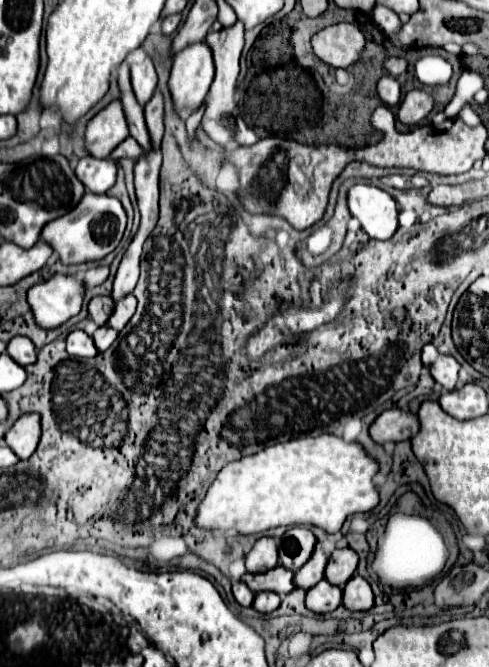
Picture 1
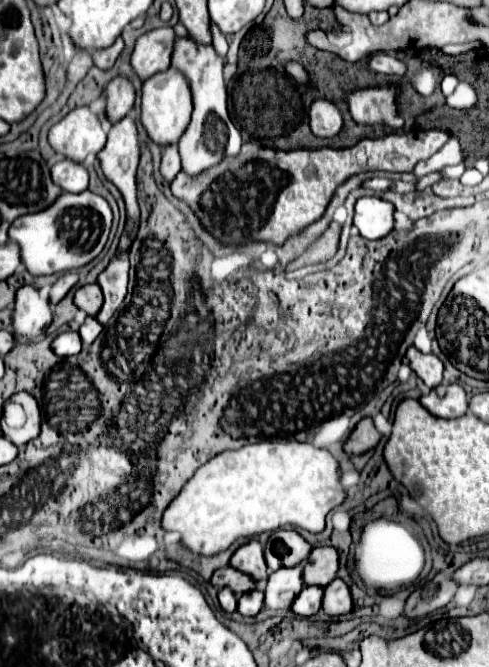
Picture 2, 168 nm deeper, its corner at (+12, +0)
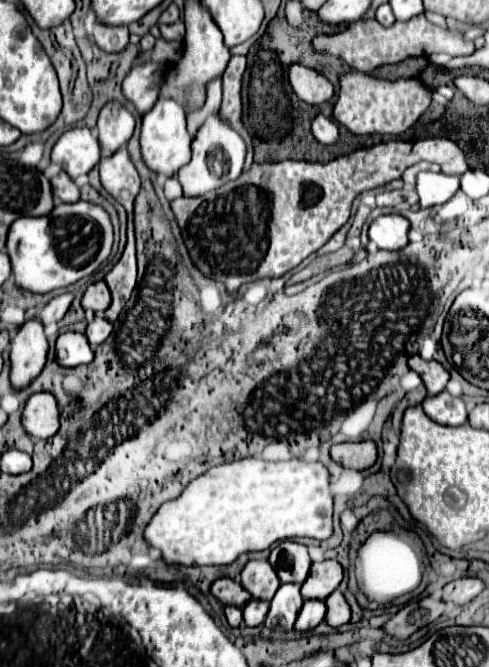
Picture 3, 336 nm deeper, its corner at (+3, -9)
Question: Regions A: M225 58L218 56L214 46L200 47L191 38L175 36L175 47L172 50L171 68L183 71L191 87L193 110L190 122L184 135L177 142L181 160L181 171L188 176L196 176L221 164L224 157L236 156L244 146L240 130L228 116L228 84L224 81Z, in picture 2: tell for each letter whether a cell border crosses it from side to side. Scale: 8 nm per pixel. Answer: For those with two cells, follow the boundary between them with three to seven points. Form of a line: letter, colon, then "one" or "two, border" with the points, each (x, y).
A: one

